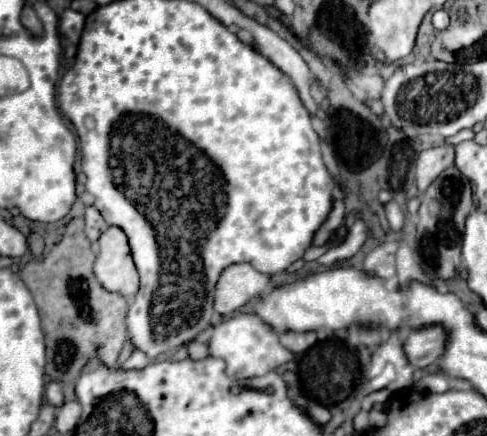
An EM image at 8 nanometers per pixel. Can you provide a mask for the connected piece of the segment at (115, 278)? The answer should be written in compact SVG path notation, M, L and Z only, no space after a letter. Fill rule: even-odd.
M109 226L99 238L99 256L95 260L95 274L103 288L119 292L127 298L139 290L139 272L131 260L131 248L125 232L119 226Z

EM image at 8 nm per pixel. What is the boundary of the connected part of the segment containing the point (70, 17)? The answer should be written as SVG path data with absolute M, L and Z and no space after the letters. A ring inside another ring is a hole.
M67 8L59 18L59 32L63 36L67 36L73 44L77 44L81 38L81 32L83 32L83 24L85 24L85 16L77 10Z

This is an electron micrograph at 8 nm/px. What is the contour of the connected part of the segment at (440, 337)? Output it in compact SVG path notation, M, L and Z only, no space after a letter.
M425 326L413 330L405 342L403 352L413 368L425 368L441 358L447 334L441 326Z

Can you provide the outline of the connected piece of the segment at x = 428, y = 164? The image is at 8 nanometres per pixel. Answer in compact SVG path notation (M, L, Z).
M443 144L437 148L423 150L417 156L417 186L419 192L425 192L427 186L455 162L455 146Z

